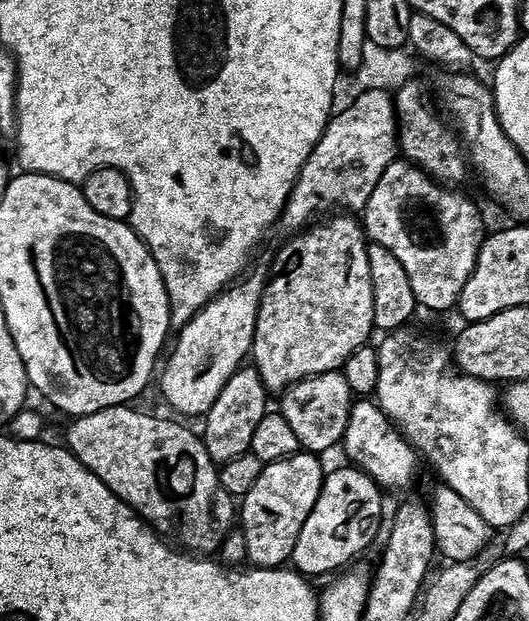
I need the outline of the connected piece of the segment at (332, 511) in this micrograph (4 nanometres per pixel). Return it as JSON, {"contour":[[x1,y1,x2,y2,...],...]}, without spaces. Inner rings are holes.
{"contour":[[354,465,346,466,335,467,332,471,330,468,324,474,321,493,317,493,317,501,313,501,313,509,309,509,309,517,305,517,301,533,297,533,297,545,293,545,289,563,304,577,330,576,346,568,355,561,350,559,357,558,374,541,379,531,379,522,383,519,384,492,364,471]]}

